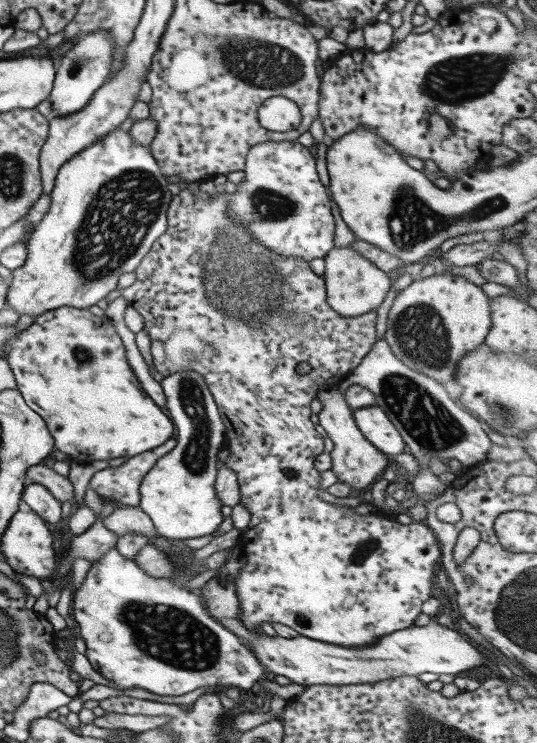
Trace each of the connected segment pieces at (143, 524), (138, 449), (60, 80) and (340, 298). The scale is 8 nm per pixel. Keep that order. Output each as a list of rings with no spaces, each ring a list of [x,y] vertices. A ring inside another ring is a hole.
[[[139,507],[115,508],[110,515],[103,518],[103,524],[119,537],[129,532],[148,538],[159,536],[151,518]]]
[[[60,307],[36,316],[33,323],[26,330],[22,331],[16,340],[10,343],[10,348],[7,349],[3,357],[9,362],[10,369],[17,383],[17,390],[20,392],[25,403],[32,410],[35,410],[41,418],[46,420],[48,431],[54,437],[55,448],[60,450],[60,452],[65,452],[70,461],[88,464],[88,462],[93,460],[110,461],[110,458],[120,458],[120,456],[136,456],[136,454],[142,454],[146,450],[152,450],[152,448],[164,444],[164,442],[174,436],[174,422],[172,422],[166,412],[162,412],[152,402],[152,398],[148,398],[144,394],[145,391],[140,388],[140,382],[136,380],[137,377],[134,375],[132,367],[128,365],[125,352],[126,348],[123,345],[122,339],[118,336],[113,323],[108,317],[94,315],[88,309]]]
[[[92,31],[85,34],[62,58],[56,71],[55,81],[48,100],[53,106],[53,116],[72,115],[81,111],[90,102],[92,95],[111,75],[115,42],[106,31]]]
[[[352,246],[334,247],[324,257],[325,272],[323,274],[326,283],[328,304],[339,315],[355,317],[376,310],[388,294],[392,280],[387,272],[380,270],[370,260],[365,259]]]

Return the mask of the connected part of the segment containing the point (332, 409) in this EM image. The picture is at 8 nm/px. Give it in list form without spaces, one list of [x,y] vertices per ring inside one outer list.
[[[327,384],[320,388],[317,398],[322,403],[322,409],[315,422],[324,427],[328,438],[334,443],[334,449],[331,451],[331,469],[337,474],[340,482],[350,484],[352,490],[359,492],[383,476],[384,470],[388,467],[388,455],[378,451],[374,444],[364,438],[362,432],[356,428],[354,410],[346,404],[346,398],[338,386],[339,384]]]

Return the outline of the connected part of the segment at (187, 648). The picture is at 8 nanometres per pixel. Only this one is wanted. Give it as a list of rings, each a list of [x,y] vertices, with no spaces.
[[[117,547],[111,548],[104,556],[95,560],[91,565],[88,574],[84,578],[84,583],[80,589],[75,590],[73,597],[73,604],[71,607],[72,616],[80,626],[81,640],[84,640],[86,646],[86,658],[91,662],[91,665],[100,673],[104,678],[107,678],[114,684],[113,688],[118,690],[126,690],[126,688],[136,688],[139,686],[154,694],[162,696],[180,696],[198,688],[208,687],[212,690],[216,686],[225,687],[238,687],[239,689],[248,690],[252,688],[254,683],[259,682],[261,679],[267,677],[266,670],[263,664],[254,656],[250,647],[242,643],[238,636],[234,636],[232,632],[226,627],[223,627],[218,621],[211,618],[207,608],[203,605],[203,600],[200,592],[197,589],[191,590],[190,588],[182,588],[176,586],[174,580],[170,577],[156,578],[150,576],[146,571],[143,571],[134,561],[124,558],[118,551]]]

